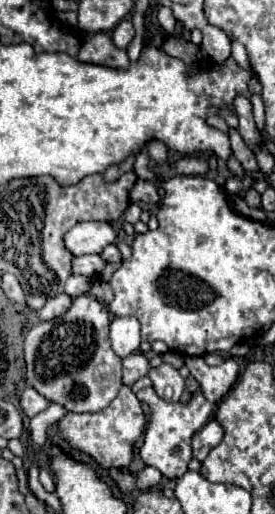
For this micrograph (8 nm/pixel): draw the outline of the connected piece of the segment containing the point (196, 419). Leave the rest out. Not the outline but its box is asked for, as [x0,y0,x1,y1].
[137,378,215,478]

